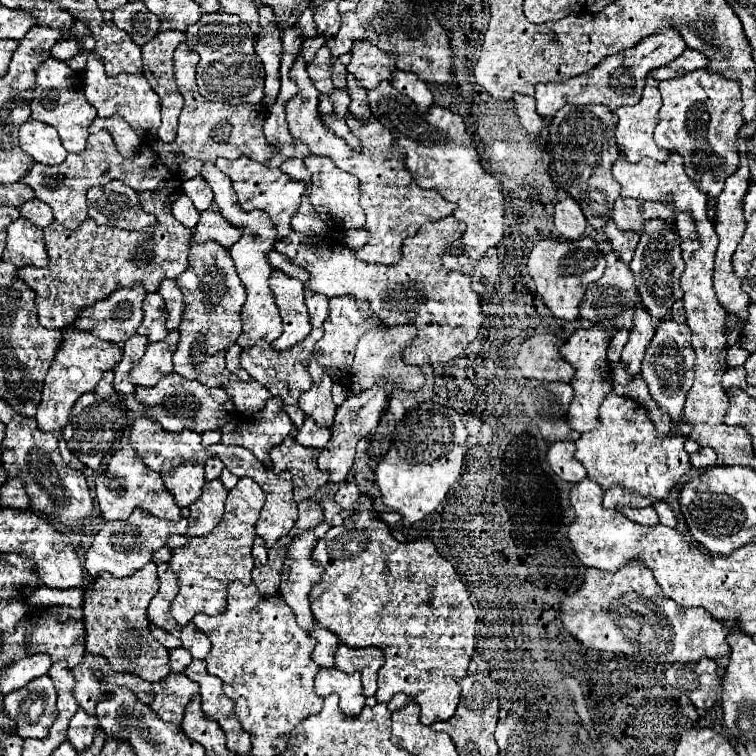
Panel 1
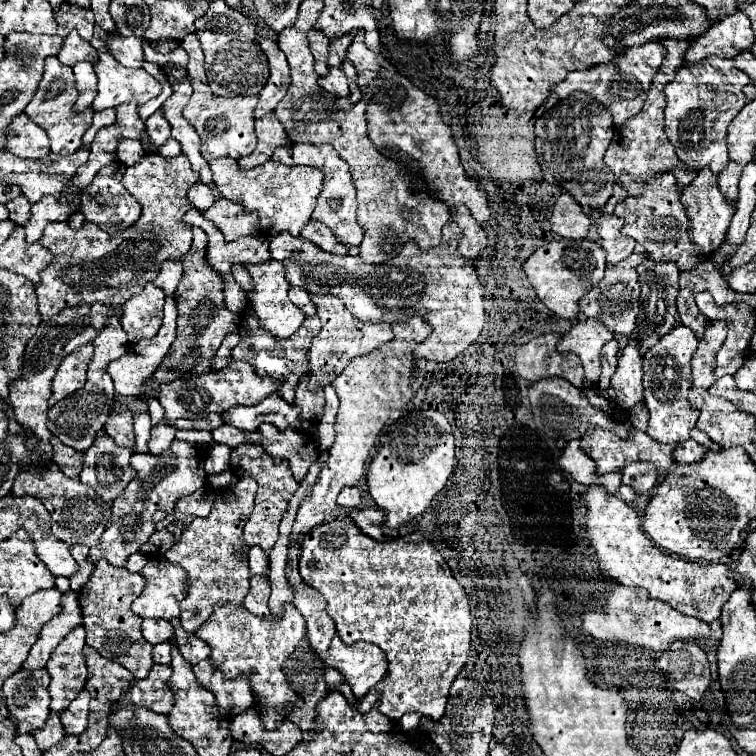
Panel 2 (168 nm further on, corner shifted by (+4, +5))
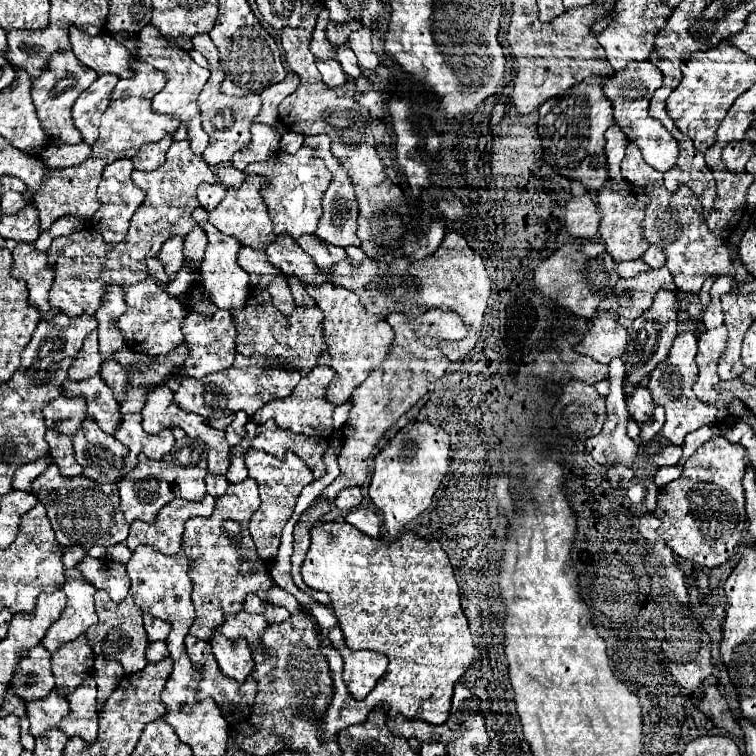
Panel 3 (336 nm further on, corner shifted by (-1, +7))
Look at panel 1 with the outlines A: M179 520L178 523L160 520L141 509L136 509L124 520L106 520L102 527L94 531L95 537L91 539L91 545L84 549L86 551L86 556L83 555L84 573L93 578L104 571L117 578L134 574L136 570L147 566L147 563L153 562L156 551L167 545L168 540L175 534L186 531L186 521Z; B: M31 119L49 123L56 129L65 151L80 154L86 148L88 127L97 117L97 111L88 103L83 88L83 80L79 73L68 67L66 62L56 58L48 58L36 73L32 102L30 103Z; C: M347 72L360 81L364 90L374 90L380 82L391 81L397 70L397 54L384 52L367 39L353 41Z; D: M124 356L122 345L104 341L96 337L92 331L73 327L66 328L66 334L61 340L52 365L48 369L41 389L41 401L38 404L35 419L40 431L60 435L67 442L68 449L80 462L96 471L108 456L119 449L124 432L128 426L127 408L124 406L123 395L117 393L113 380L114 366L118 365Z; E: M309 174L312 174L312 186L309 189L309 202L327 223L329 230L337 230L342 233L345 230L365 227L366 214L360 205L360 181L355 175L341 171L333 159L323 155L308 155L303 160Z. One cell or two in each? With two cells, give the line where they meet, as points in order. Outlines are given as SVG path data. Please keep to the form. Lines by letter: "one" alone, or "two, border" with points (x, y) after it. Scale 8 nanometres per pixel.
A: one
B: one
C: one
D: two, border (112, 370), (104, 372), (93, 388), (75, 401), (60, 434)
E: one

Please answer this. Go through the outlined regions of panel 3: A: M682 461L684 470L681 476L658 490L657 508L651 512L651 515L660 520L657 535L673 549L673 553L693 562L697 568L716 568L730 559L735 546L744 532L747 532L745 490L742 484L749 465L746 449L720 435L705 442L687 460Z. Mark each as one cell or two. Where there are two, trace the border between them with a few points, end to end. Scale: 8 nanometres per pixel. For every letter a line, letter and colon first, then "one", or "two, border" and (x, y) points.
A: one

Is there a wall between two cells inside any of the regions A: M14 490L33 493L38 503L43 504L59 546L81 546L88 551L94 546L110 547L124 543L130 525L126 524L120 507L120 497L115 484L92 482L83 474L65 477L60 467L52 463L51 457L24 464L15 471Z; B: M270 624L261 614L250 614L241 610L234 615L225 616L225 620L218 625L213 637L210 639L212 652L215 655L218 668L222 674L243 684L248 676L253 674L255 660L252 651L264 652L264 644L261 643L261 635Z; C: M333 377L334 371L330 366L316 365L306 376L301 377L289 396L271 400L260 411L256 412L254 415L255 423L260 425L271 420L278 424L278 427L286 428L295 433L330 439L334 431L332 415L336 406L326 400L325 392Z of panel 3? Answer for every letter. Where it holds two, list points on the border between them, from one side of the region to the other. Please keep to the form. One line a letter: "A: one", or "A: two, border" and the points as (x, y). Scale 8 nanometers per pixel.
A: two, border (51, 463), (29, 485), (30, 490)
B: two, border (216, 630), (230, 641), (242, 638), (252, 650)
C: one

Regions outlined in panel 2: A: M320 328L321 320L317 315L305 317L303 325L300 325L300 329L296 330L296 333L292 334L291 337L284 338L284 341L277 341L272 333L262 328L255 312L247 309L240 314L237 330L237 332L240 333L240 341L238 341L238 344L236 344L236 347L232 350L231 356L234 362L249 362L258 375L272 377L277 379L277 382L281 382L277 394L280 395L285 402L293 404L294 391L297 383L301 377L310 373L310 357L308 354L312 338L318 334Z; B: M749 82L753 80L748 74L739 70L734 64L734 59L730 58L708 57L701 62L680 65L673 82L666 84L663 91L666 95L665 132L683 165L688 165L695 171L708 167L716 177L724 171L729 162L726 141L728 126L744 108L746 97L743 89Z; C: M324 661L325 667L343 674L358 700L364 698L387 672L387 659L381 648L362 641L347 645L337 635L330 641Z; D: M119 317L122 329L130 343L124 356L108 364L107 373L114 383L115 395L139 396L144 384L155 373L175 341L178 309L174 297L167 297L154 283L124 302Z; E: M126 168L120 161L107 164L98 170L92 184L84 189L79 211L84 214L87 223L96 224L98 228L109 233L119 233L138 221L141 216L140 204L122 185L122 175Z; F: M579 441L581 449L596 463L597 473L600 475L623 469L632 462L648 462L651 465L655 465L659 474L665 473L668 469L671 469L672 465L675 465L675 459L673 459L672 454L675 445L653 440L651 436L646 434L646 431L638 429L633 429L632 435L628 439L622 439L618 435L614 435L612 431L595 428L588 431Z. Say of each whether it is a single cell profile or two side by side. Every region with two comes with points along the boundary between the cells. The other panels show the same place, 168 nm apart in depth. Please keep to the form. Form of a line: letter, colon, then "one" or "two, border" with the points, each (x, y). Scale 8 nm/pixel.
A: one
B: one
C: one
D: two, border (167, 297), (162, 308), (162, 321), (159, 330), (152, 337), (139, 339), (130, 345)
E: one
F: one

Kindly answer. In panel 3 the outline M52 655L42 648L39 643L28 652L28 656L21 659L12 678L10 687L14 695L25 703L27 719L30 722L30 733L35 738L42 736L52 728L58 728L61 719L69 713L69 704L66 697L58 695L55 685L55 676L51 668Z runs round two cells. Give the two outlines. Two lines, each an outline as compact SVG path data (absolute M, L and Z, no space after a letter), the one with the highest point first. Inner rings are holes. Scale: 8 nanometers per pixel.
M39 643L20 660L10 687L22 703L45 699L56 689L51 658L52 655Z
M53 689L45 699L25 703L25 706L30 722L30 733L35 738L52 728L58 728L61 719L69 713L66 697L58 695L56 689Z

